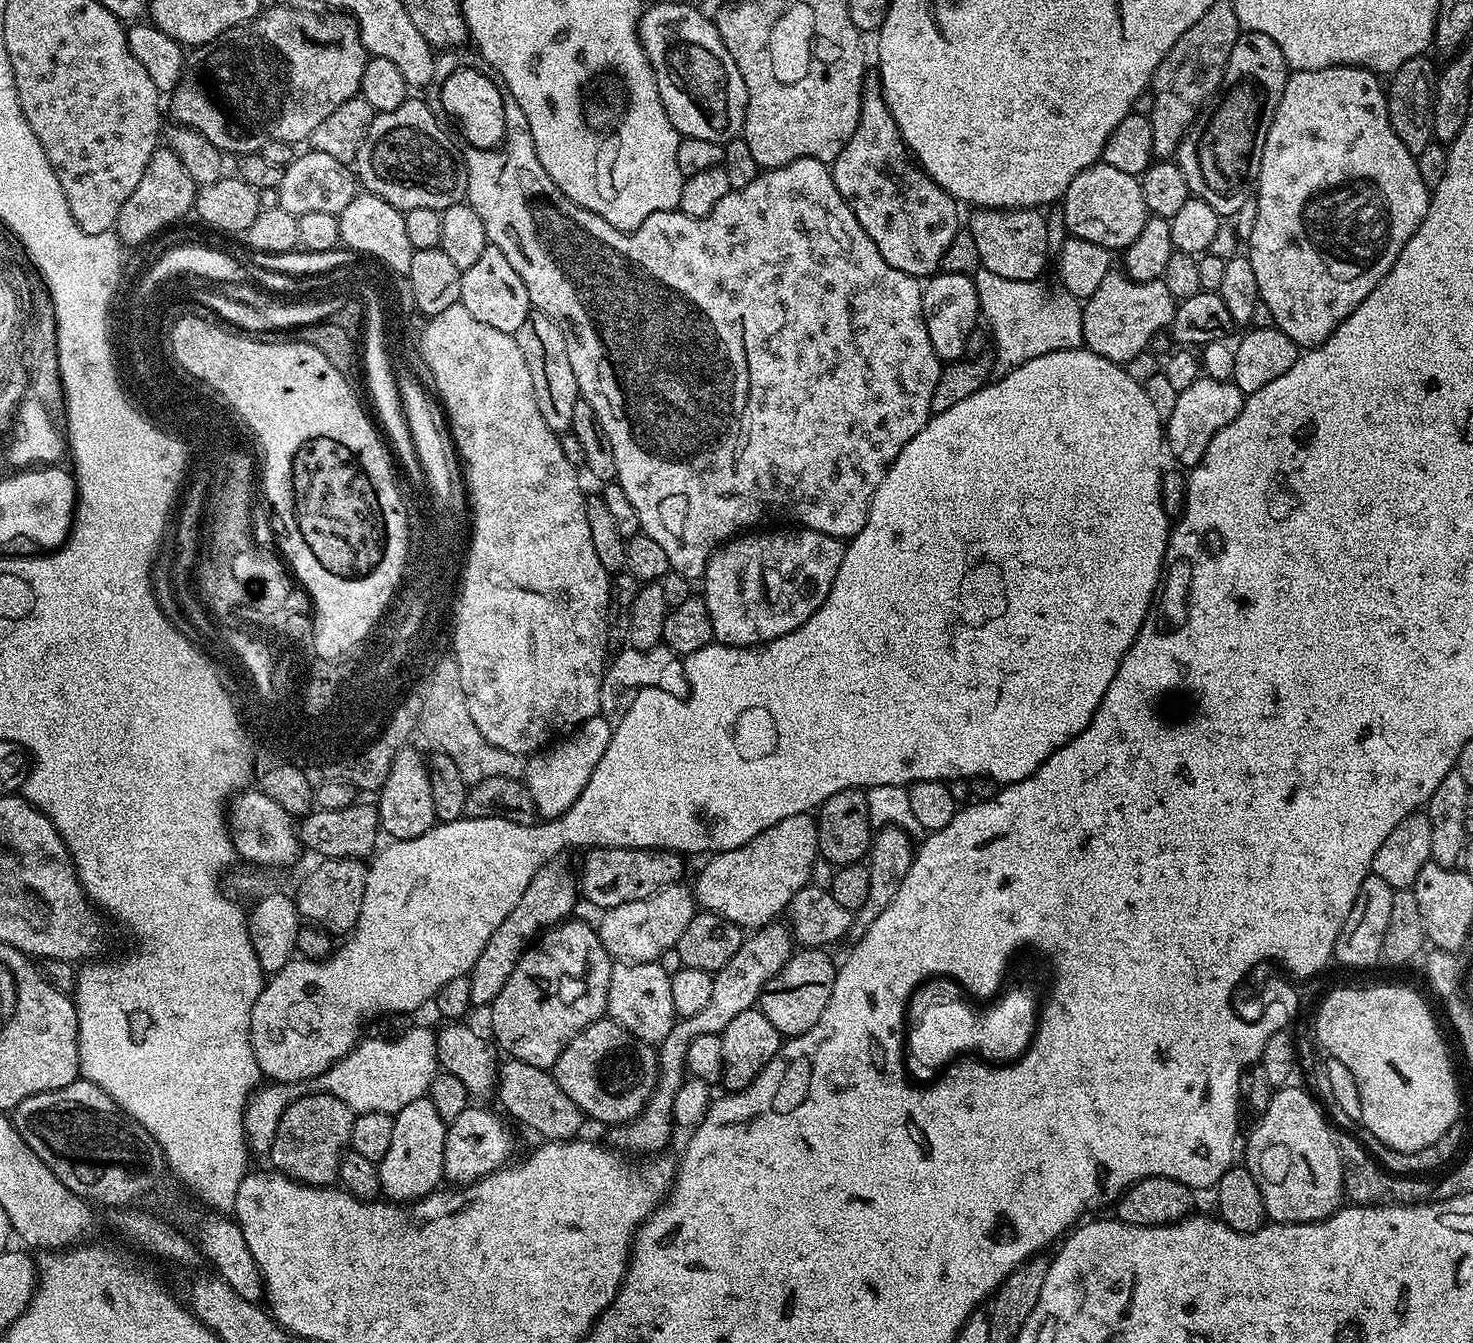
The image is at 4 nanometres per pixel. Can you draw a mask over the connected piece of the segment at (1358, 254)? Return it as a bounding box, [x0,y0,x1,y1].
[1246,64,1430,349]

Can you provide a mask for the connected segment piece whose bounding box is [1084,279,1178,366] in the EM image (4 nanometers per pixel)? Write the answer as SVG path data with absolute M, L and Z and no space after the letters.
M1163 279L1128 282L1125 293L1128 296L1128 304L1124 304L1124 308L1128 308L1128 316L1124 316L1124 324L1120 324L1120 332L1124 332L1124 336L1096 336L1096 320L1092 320L1092 312L1084 312L1084 344L1088 351L1105 356L1121 366L1141 355L1155 332L1160 332L1163 328L1165 331L1171 325L1178 303L1174 294L1166 290Z

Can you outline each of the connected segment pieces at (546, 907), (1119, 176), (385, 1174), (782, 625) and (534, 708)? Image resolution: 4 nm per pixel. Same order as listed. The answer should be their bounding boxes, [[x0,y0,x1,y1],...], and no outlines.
[[470,862,578,1005],[1062,162,1150,250],[378,1098,448,1202],[702,528,845,648],[434,304,610,754]]

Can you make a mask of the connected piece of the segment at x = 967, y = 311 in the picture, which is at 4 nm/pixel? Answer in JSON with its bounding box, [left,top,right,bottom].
[922,271,982,362]

